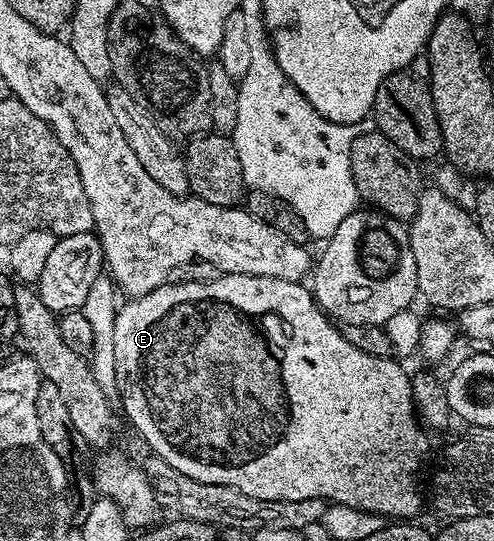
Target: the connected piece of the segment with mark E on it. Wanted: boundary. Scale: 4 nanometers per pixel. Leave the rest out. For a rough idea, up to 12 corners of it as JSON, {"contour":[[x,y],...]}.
{"contour":[[304,282],[117,309],[155,457],[263,502],[412,520],[428,438],[395,357]]}

